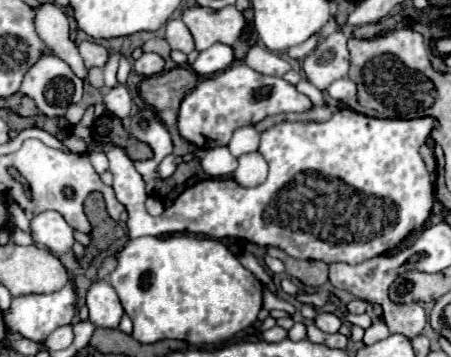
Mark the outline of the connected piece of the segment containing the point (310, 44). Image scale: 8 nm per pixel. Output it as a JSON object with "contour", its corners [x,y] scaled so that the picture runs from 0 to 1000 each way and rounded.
{"contour":[[[687,104],[683,115],[674,115],[674,126],[656,126],[656,132],[639,137],[639,160],[647,160],[647,165],[674,165],[701,132],[701,120],[705,120],[705,104]]]}

